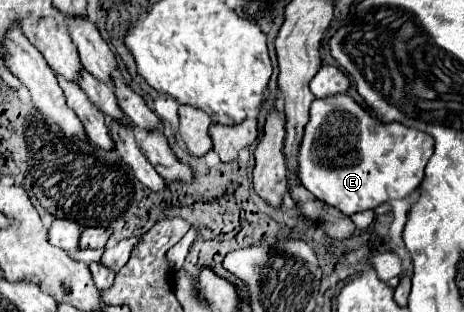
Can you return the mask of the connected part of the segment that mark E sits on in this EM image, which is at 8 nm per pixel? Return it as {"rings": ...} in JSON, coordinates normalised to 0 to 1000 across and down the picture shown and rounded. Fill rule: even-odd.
{"rings":[[[728,298],[728,304],[711,304],[711,311],[694,311],[694,317],[677,317],[672,337],[668,337],[668,388],[664,401],[655,407],[655,439],[647,452],[647,478],[642,478],[642,548],[638,548],[638,567],[647,580],[651,599],[659,599],[664,612],[672,612],[672,625],[724,670],[733,670],[741,689],[763,689],[772,676],[789,676],[789,670],[806,670],[815,663],[819,651],[836,644],[836,638],[871,638],[875,625],[884,625],[901,593],[905,580],[914,574],[914,535],[922,522],[922,510],[931,503],[935,490],[935,446],[922,433],[922,426],[909,426],[909,420],[897,420],[897,413],[884,413],[866,394],[819,394],[810,375],[802,375],[797,362],[789,362],[750,298]]]}

